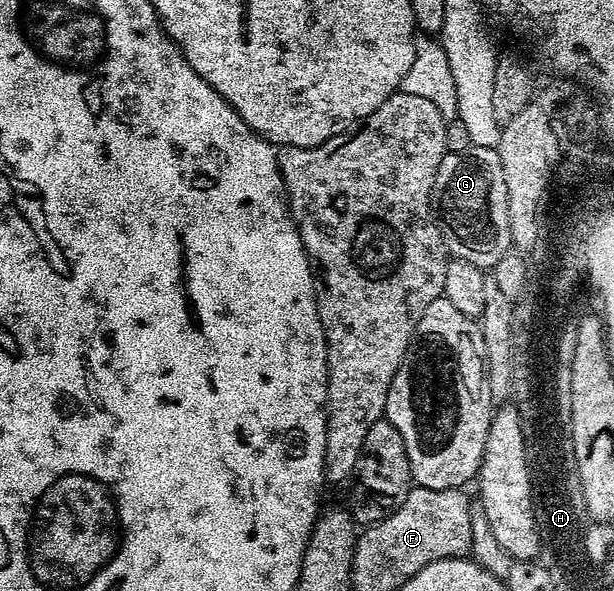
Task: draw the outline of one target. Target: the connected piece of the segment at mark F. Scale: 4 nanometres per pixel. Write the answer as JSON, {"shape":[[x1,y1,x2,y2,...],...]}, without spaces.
{"shape":[[411,486,409,496,388,513,391,519,391,566,410,574,411,570,421,572,429,564,446,558,466,558,471,554,473,524,470,512,473,505,463,495,462,489,434,490,424,486]]}

